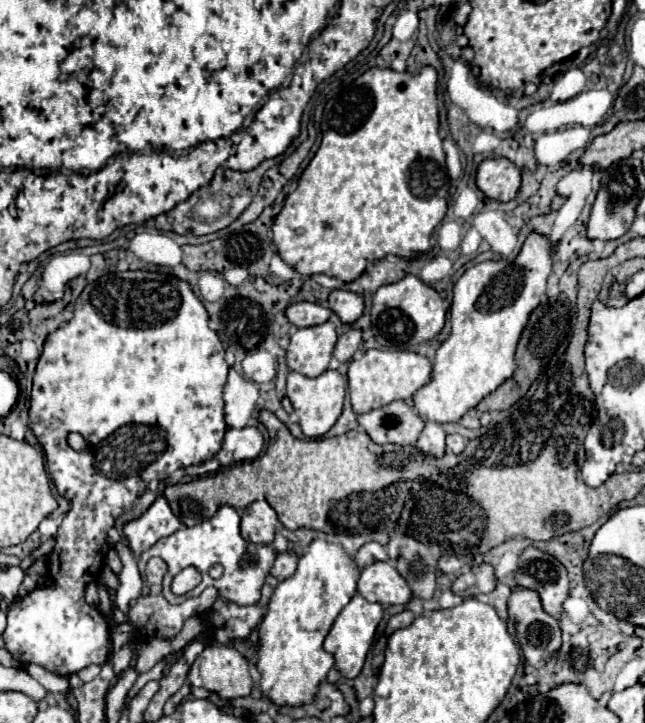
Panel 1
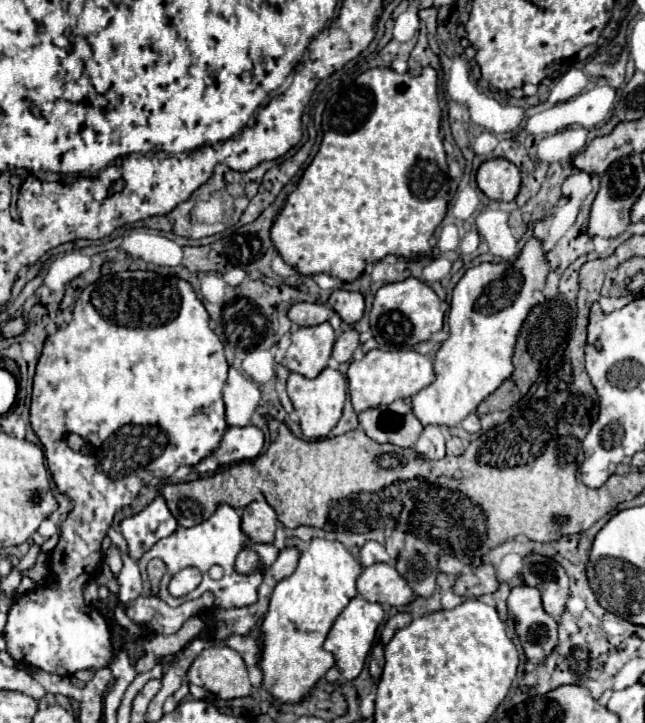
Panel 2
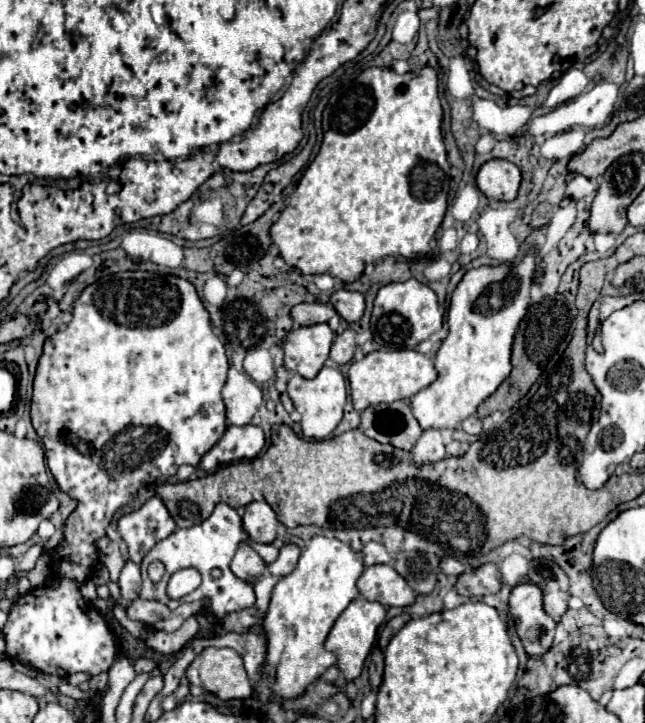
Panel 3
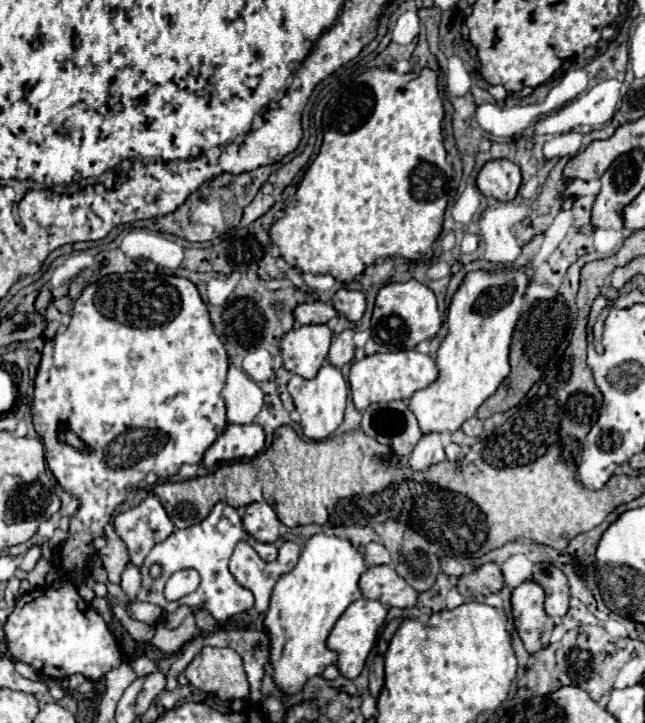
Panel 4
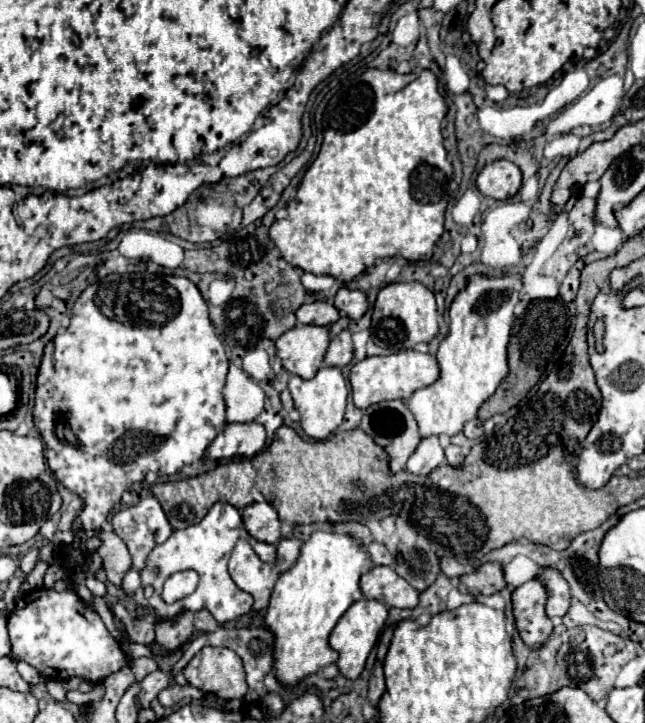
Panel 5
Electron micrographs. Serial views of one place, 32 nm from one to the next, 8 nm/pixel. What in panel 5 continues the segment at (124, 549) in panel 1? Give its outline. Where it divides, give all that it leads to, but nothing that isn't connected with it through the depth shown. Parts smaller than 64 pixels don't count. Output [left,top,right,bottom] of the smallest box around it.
[122,568,140,596]

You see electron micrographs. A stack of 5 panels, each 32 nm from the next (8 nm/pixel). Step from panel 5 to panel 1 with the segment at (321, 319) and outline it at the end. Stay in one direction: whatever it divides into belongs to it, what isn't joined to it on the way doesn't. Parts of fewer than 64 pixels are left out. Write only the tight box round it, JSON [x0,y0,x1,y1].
[286,302,332,328]

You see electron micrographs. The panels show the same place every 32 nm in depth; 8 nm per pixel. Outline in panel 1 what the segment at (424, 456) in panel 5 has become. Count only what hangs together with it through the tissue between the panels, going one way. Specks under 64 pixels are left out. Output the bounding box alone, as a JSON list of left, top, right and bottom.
[416,422,446,456]

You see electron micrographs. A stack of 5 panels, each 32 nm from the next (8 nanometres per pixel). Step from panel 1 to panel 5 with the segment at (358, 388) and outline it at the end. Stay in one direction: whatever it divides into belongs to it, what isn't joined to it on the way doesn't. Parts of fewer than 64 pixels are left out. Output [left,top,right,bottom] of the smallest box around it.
[350,350,440,410]

